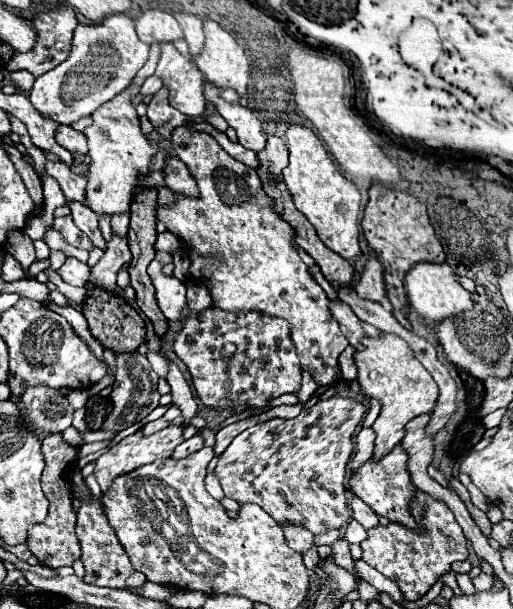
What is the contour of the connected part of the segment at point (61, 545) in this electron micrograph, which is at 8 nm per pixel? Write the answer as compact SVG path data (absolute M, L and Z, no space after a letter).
M52 433L46 439L42 439L42 455L46 461L46 467L42 471L42 489L50 501L50 511L44 523L32 525L32 529L28 531L26 545L42 565L52 569L72 565L76 559L80 559L80 543L74 533L76 513L72 507L74 499L71 489L71 475L74 471L74 466L71 465L77 465L78 450L78 447L66 443L60 433Z

